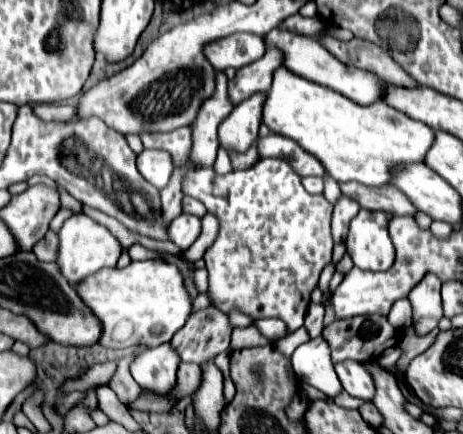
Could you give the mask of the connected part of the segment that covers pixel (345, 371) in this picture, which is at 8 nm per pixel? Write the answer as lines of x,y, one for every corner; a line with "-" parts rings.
345,360
335,364
335,372
343,384
343,390
361,400
373,400
375,380
363,362

